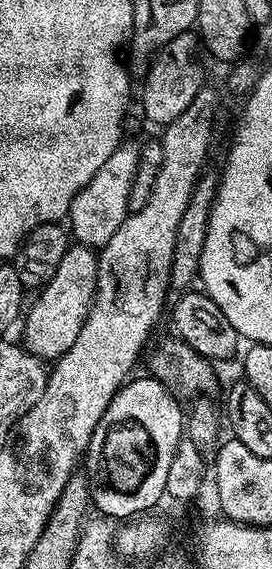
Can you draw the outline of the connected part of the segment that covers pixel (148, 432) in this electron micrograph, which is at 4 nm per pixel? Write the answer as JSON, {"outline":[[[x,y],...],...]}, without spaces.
{"outline":[[[153,375],[135,380],[128,380],[113,395],[85,454],[85,465],[91,468],[94,508],[107,517],[131,519],[164,500],[169,463],[185,437],[185,409],[179,406],[180,398]]]}

